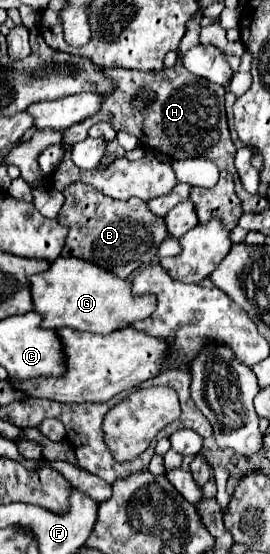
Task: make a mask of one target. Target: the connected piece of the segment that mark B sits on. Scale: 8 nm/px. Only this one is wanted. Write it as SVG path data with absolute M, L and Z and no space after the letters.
M72 183L68 189L64 189L64 205L58 213L58 221L68 227L68 237L66 237L66 245L62 249L64 257L82 257L86 261L92 261L96 265L100 265L102 269L108 269L112 273L116 273L118 277L130 277L132 271L136 271L142 265L148 265L158 251L158 245L168 237L168 229L164 225L162 217L156 217L150 209L148 203L142 199L128 199L128 201L118 201L112 199L84 183Z

